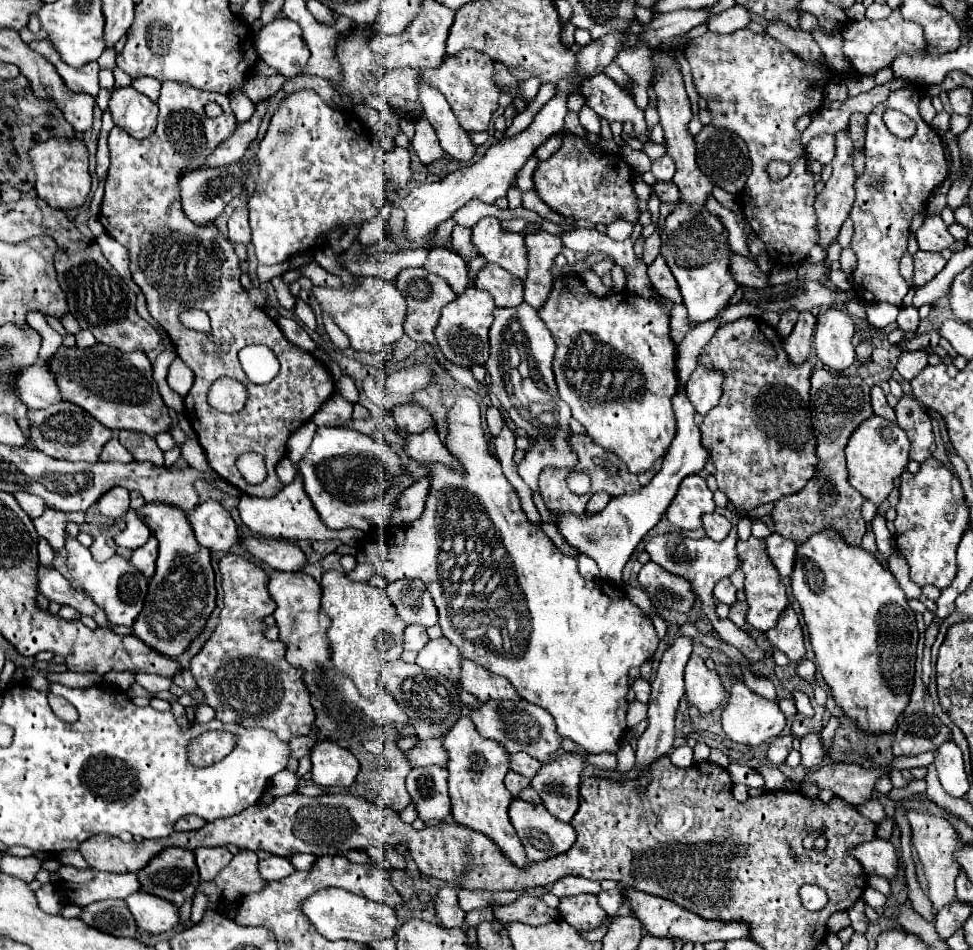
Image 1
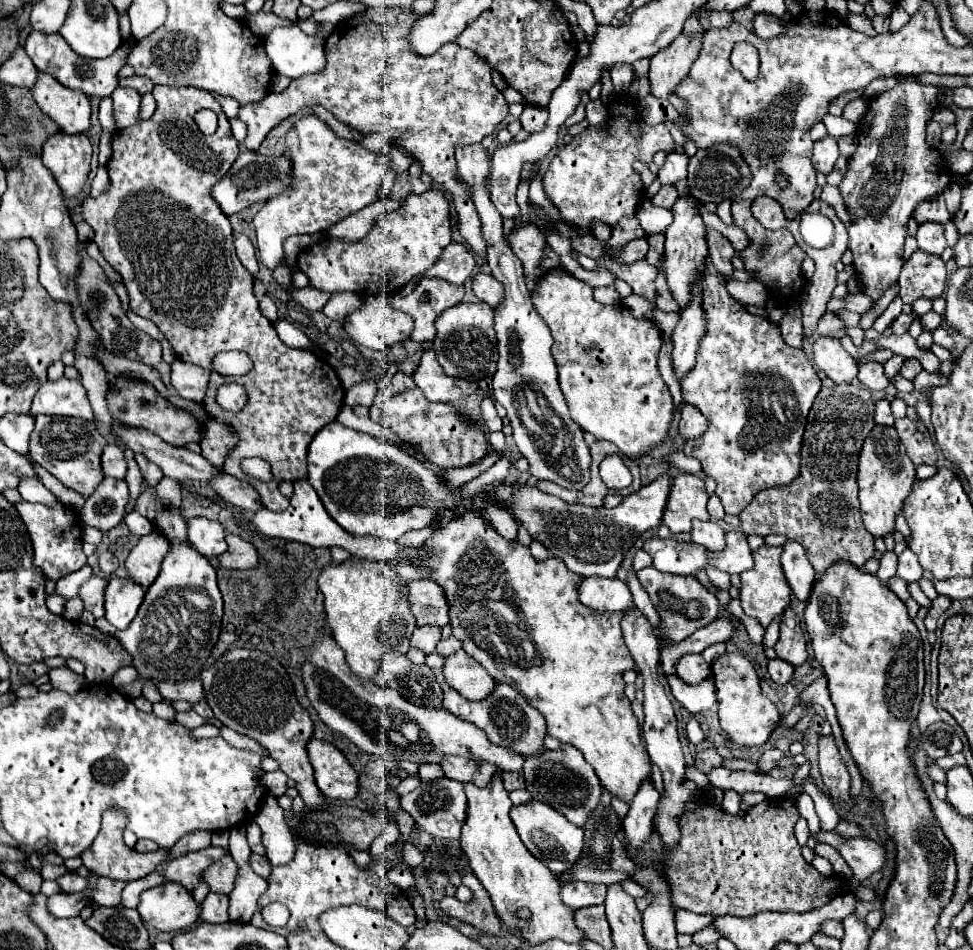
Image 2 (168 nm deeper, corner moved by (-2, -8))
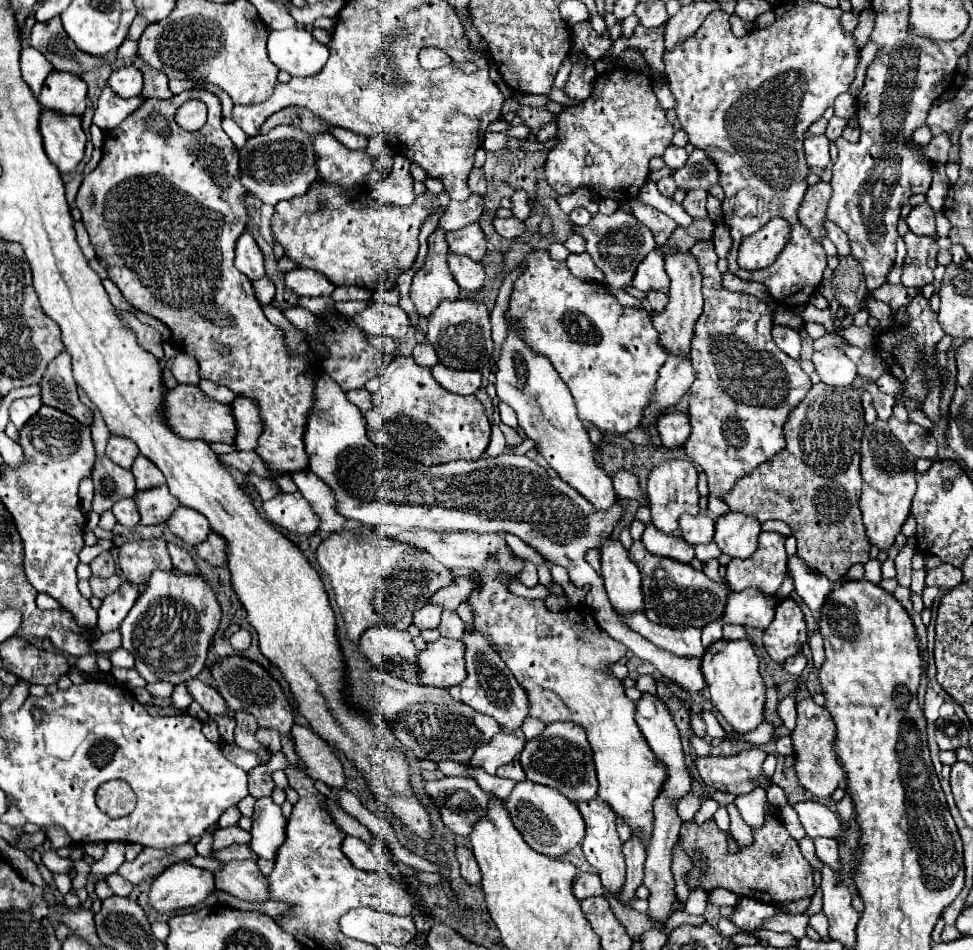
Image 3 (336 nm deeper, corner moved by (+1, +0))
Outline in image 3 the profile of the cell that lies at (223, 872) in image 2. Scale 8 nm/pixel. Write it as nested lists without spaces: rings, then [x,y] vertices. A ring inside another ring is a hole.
[[[230,861],[214,873],[216,889],[238,899],[262,903],[266,901],[266,877],[258,871],[256,861]]]

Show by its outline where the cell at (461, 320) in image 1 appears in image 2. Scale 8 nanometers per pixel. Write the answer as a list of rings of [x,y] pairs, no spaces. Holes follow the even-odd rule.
[[[459,303],[445,309],[437,317],[437,335],[433,339],[433,349],[437,353],[439,365],[447,375],[467,381],[481,381],[495,373],[497,367],[497,337],[493,331],[495,311],[485,303]]]

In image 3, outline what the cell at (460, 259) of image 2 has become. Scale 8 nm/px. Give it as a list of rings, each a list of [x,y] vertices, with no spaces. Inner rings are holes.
[[[472,223],[464,229],[446,233],[446,243],[450,247],[450,253],[454,255],[466,255],[472,261],[482,261],[486,253],[486,239],[478,223]]]

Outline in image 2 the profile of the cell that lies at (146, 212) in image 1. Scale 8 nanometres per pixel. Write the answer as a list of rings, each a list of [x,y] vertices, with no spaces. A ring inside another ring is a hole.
[[[155,87],[153,97],[157,101],[157,109],[151,119],[139,121],[129,129],[115,131],[113,155],[107,163],[109,189],[95,199],[85,199],[81,205],[81,215],[93,227],[93,241],[97,243],[99,251],[103,253],[107,263],[121,275],[129,295],[129,309],[153,321],[167,337],[175,355],[181,361],[211,371],[211,381],[205,395],[205,411],[211,417],[223,419],[225,423],[233,425],[239,435],[239,445],[225,459],[225,473],[251,483],[259,491],[267,509],[283,511],[289,505],[289,499],[279,493],[279,483],[299,481],[307,477],[307,447],[321,427],[335,421],[343,405],[345,389],[335,367],[331,367],[327,361],[307,349],[287,347],[279,339],[271,321],[265,319],[259,311],[259,301],[253,295],[253,277],[249,271],[245,271],[245,267],[235,255],[231,223],[211,197],[211,187],[221,181],[221,177],[225,177],[225,173],[231,169],[233,161],[239,155],[239,145],[231,135],[229,121],[221,105],[211,97],[211,93],[195,87]],[[203,107],[213,109],[219,119],[217,131],[207,137],[201,135],[193,123],[195,111]],[[231,349],[247,351],[251,355],[255,365],[245,377],[227,377],[211,369],[213,355]],[[225,383],[237,383],[245,389],[247,405],[237,413],[225,411],[215,403],[217,389]],[[247,457],[259,457],[267,461],[271,465],[273,479],[265,483],[247,475],[241,469],[241,461]]]

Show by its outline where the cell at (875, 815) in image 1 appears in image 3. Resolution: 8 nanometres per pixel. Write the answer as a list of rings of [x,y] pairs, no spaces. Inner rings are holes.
[[[812,699],[798,701],[796,709],[798,709],[798,721],[792,733],[792,741],[794,741],[794,755],[796,755],[794,769],[798,775],[798,781],[816,797],[830,797],[846,781],[846,771],[834,753],[836,725],[828,709],[818,707]]]

